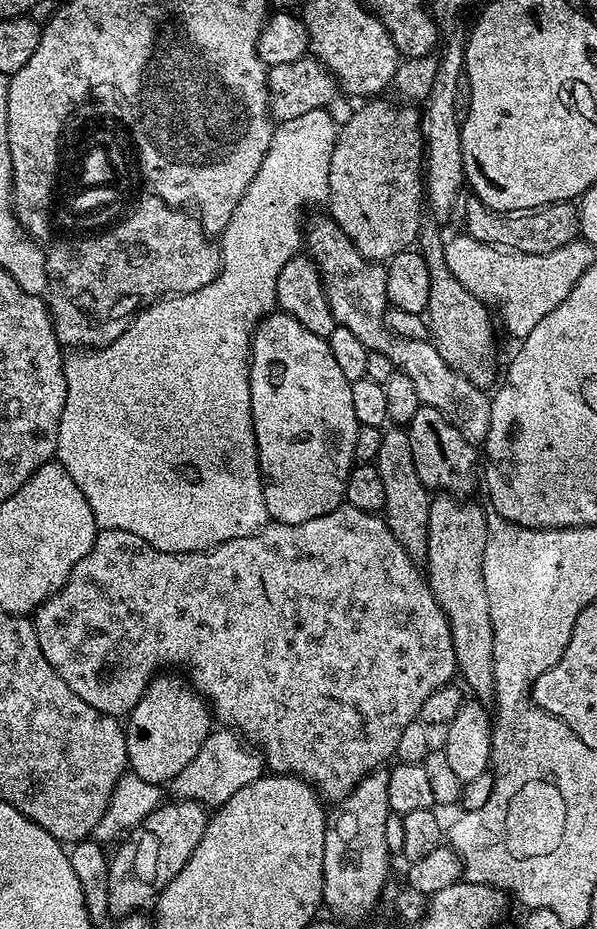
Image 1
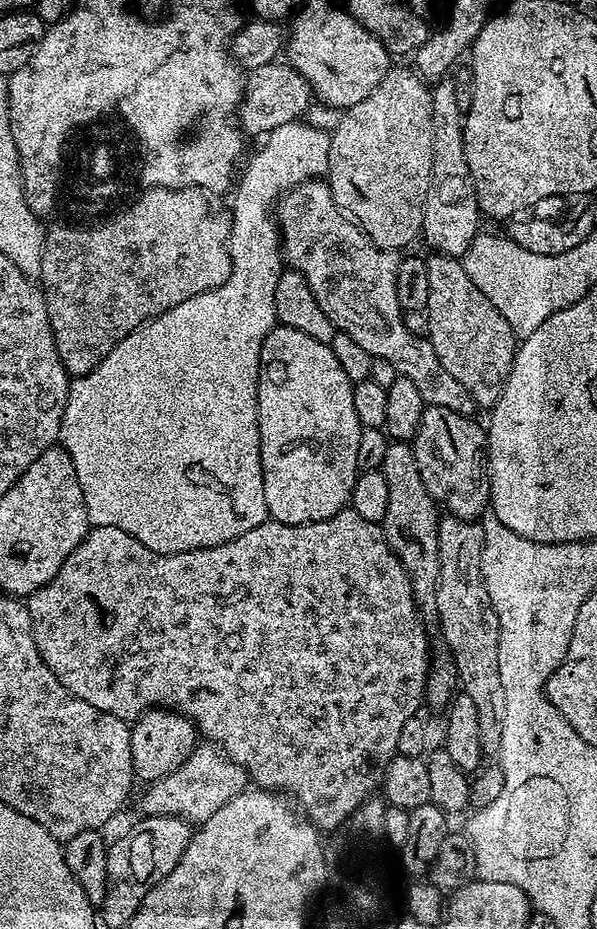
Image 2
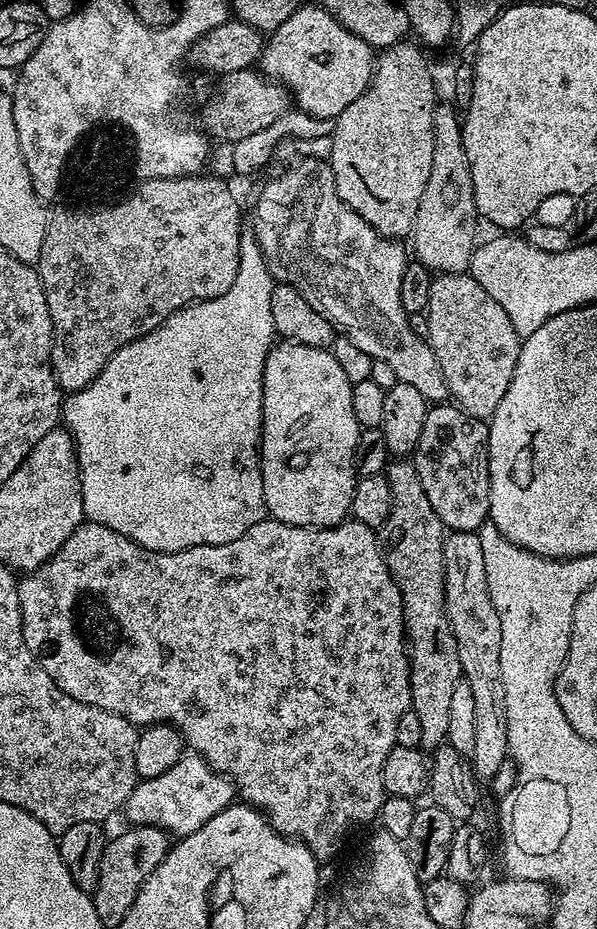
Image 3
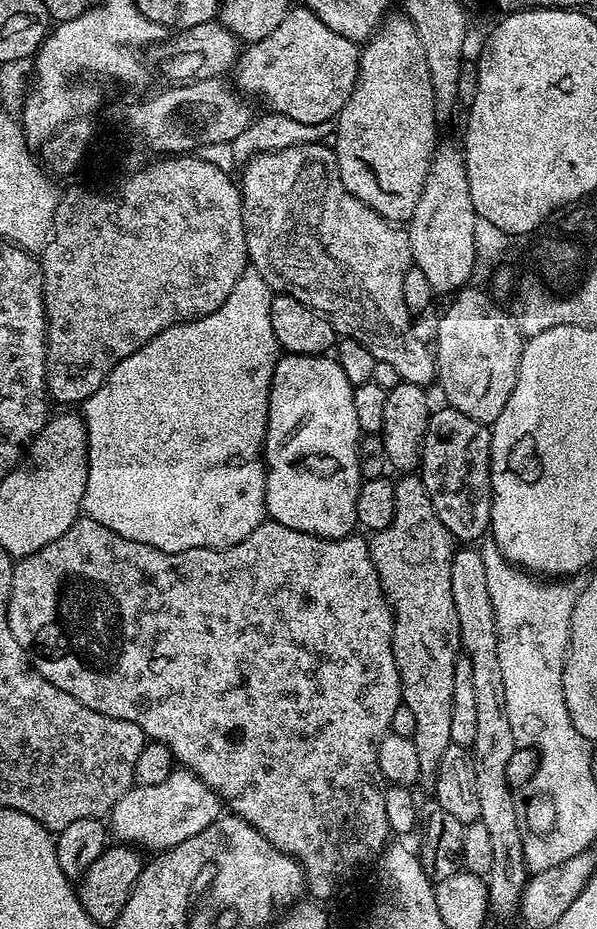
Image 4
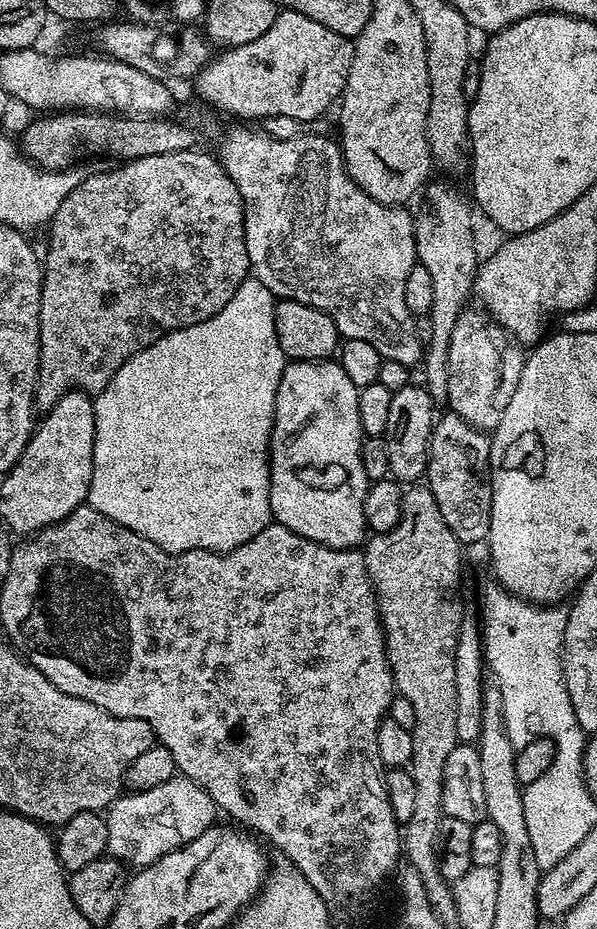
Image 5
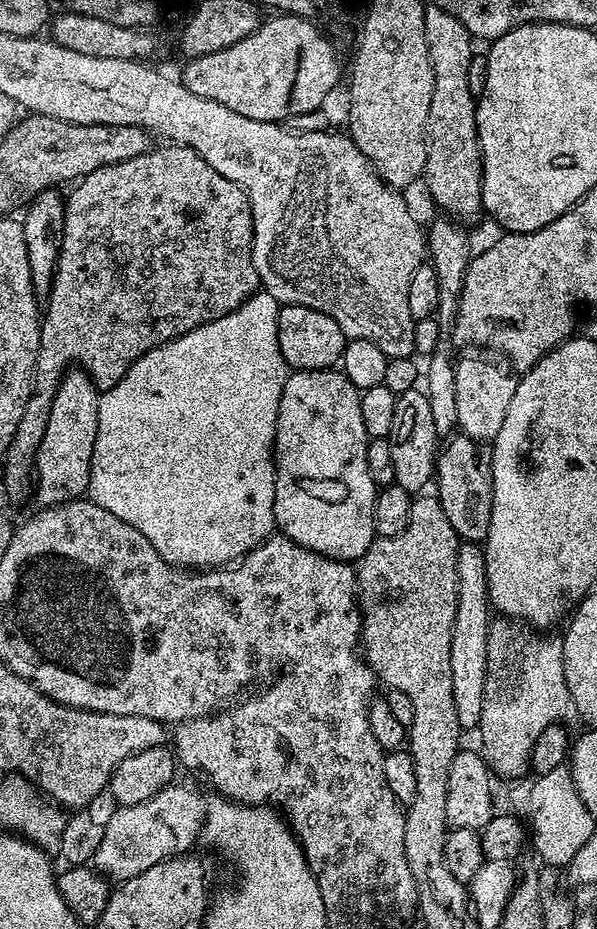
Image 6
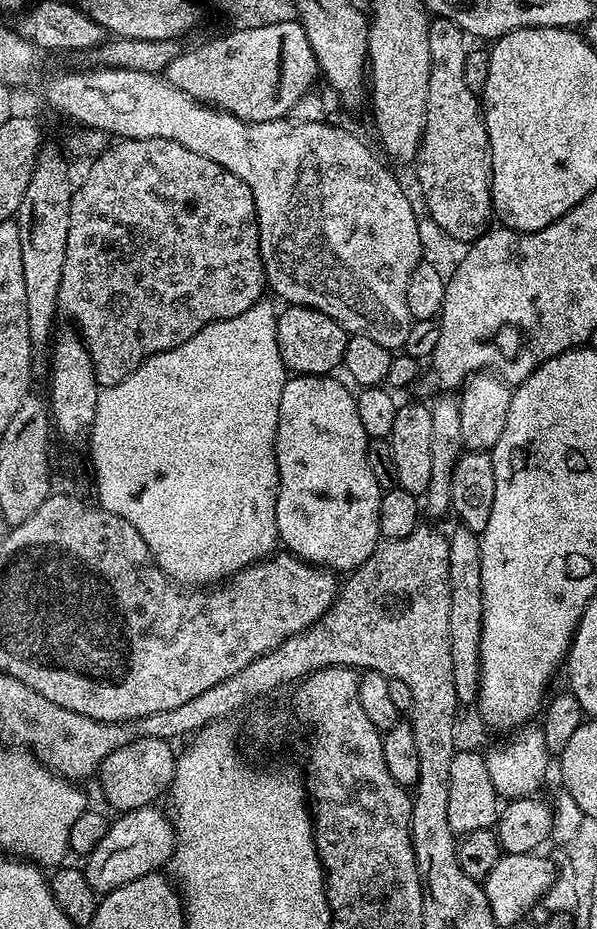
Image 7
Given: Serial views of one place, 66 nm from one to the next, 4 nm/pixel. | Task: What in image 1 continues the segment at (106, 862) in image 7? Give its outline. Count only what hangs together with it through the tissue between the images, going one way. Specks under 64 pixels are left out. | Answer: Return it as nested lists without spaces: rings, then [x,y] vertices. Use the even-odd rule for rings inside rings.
[[[213,730],[209,732],[206,742],[202,742],[202,750],[194,762],[190,762],[182,774],[171,780],[170,789],[176,800],[193,800],[205,806],[219,806],[234,798],[242,786],[250,786],[250,782],[257,780],[265,768],[259,751],[249,747],[235,731]]]

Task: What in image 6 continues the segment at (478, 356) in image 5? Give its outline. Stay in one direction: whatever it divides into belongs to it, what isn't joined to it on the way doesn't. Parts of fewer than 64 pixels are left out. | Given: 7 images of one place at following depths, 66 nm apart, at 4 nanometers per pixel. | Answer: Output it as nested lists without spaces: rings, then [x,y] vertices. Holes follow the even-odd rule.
[[[464,356],[461,360],[459,357],[455,361],[455,366],[454,403],[458,405],[459,431],[472,440],[495,440],[498,430],[502,430],[506,410],[514,398],[517,377],[507,367],[504,369],[492,360],[479,360],[476,356]]]

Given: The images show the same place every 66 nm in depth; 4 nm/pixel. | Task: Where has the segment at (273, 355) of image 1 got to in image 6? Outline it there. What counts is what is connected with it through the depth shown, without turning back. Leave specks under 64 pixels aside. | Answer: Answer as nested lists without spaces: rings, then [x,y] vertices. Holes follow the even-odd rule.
[[[323,368],[309,372],[293,371],[282,390],[276,423],[274,459],[276,489],[274,518],[276,528],[298,546],[314,550],[335,560],[359,561],[377,539],[374,526],[374,502],[378,485],[370,478],[366,450],[370,437],[362,426],[361,389],[345,378],[343,371]]]

